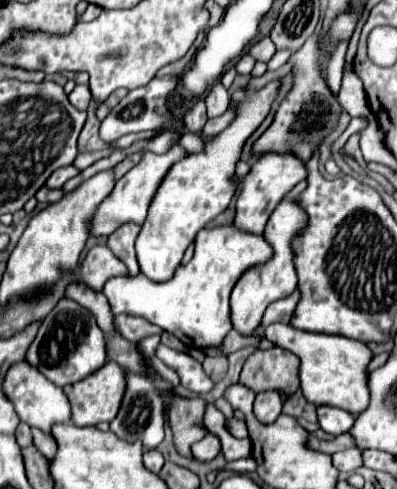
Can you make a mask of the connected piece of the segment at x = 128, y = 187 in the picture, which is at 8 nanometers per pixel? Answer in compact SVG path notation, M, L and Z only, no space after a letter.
M175 145L171 147L165 155L155 155L155 153L145 153L143 159L139 161L139 165L135 165L125 177L121 177L115 185L115 191L99 205L97 213L93 213L93 229L89 229L91 235L95 237L109 237L113 231L117 231L123 223L137 223L141 225L147 217L147 209L149 209L149 203L161 183L161 179L165 177L165 173L169 171L169 167L173 165L173 161L177 163L179 159L185 157L185 149L181 145Z

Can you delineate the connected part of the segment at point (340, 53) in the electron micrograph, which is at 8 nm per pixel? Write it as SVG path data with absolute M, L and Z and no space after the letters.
M350 40L341 42L334 51L326 69L326 80L330 90L335 96L341 87L343 67L345 63L345 55L349 46Z

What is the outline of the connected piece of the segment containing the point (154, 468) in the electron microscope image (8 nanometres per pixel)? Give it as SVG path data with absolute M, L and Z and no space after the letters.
M151 449L151 451L145 451L143 453L143 465L145 465L145 469L149 469L151 473L159 473L161 471L161 467L163 467L163 455L159 453L159 451L155 451L155 449Z

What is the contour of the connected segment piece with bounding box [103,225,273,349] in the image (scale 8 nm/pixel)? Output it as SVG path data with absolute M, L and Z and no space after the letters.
M235 225L205 227L197 233L195 255L187 265L179 265L165 283L155 283L143 273L137 277L115 277L103 287L111 313L143 317L149 323L181 339L189 349L217 347L233 329L229 323L229 293L241 277L255 265L263 265L273 255L273 247L263 235L253 235Z

